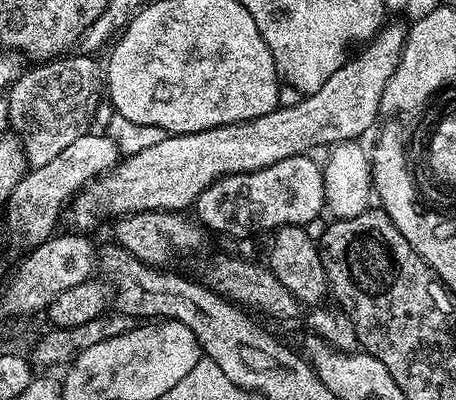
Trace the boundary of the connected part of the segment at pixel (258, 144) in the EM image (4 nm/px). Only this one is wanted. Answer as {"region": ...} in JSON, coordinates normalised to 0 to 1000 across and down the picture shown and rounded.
{"region":[[[853,50],[836,60],[831,83],[796,115],[792,133],[774,130],[752,163],[706,208],[706,218],[689,233],[673,235],[636,260],[612,265],[601,280],[588,280],[566,298],[524,303],[511,313],[480,313],[432,333],[379,333],[362,338],[355,358],[336,358],[320,378],[279,385],[254,415],[232,433],[195,453],[154,505],[158,553],[169,575],[195,578],[237,530],[261,548],[283,533],[318,533],[320,528],[357,528],[384,533],[412,528],[428,515],[430,500],[482,443],[502,443],[515,433],[570,428],[618,398],[689,378],[693,368],[724,368],[752,353],[787,350],[820,308],[825,288],[836,280],[833,253],[855,193],[875,158],[886,100],[893,95],[897,65],[877,53]]]}

